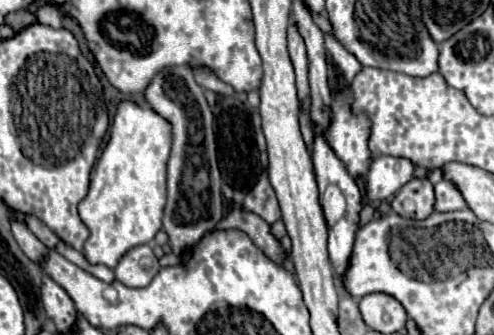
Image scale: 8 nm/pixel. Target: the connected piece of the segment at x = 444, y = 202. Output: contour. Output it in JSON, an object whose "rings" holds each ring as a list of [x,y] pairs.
{"rings":[[[439,181],[435,187],[435,211],[459,211],[467,209],[463,195],[449,181]]]}

